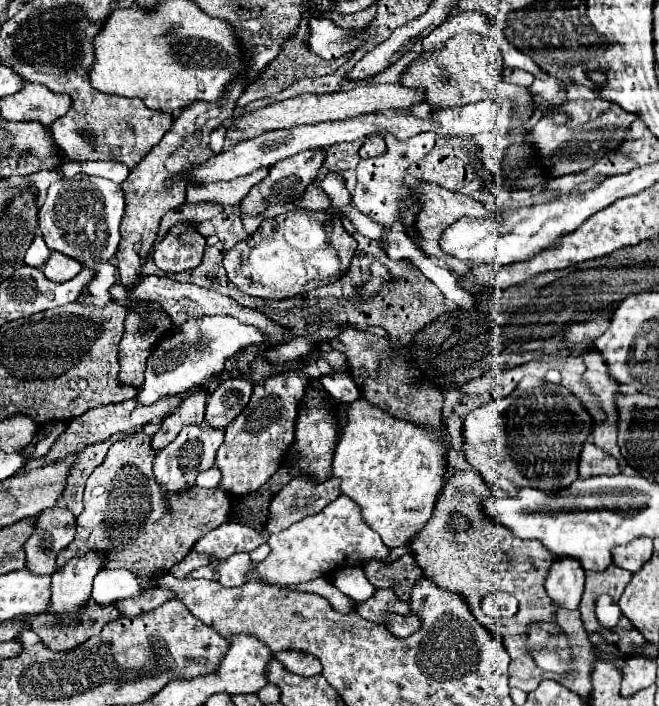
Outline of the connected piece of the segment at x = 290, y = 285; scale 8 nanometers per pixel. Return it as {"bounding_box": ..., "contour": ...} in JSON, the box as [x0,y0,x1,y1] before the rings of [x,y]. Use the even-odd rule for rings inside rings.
{"bounding_box":[223,208,355,300],"contour":[[[295,208],[263,220],[255,234],[237,242],[225,254],[223,264],[229,280],[243,294],[263,300],[285,300],[339,280],[349,268],[355,248],[355,238],[347,234],[337,216]]]}

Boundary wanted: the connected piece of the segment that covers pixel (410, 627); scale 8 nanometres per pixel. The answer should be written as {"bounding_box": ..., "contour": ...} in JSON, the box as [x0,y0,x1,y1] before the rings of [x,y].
{"bounding_box":[385,614,421,638],"contour":[[[387,614],[385,620],[385,628],[397,636],[397,638],[407,638],[415,632],[415,628],[421,626],[421,622],[417,620],[417,616],[409,614],[409,616],[397,616],[397,614]]]}

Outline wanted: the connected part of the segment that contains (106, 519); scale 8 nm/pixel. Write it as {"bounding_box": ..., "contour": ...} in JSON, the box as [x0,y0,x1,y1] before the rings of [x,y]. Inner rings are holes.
{"bounding_box":[57,424,231,578],"contour":[[[145,424],[145,426],[137,428],[135,434],[127,436],[123,440],[117,440],[109,448],[105,460],[93,470],[93,474],[89,476],[87,486],[85,486],[85,500],[83,500],[85,508],[83,508],[81,516],[77,518],[77,536],[65,550],[59,552],[57,568],[63,568],[63,564],[77,554],[85,554],[93,548],[101,548],[109,556],[107,568],[125,568],[125,570],[131,570],[133,574],[139,574],[145,578],[159,578],[159,576],[167,574],[177,560],[183,560],[183,556],[187,556],[191,552],[191,548],[199,542],[199,538],[203,538],[207,532],[219,528],[221,524],[229,522],[231,498],[223,490],[193,488],[191,492],[183,492],[181,496],[171,496],[171,510],[163,508],[161,488],[157,488],[155,476],[151,470],[151,464],[155,458],[151,440],[157,430],[159,430],[159,426]]]}

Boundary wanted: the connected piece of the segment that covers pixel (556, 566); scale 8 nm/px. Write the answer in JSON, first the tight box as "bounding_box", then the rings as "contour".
{"bounding_box":[545,556,585,610],"contour":[[[555,556],[545,578],[547,594],[567,610],[577,610],[585,590],[585,570],[571,556]]]}

